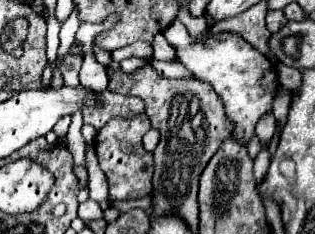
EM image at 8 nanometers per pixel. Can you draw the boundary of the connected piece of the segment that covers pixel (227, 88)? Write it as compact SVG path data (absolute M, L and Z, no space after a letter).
M174 20L166 30L162 30L168 44L176 50L178 60L200 80L212 84L216 94L222 98L226 108L226 118L234 124L232 136L236 136L238 144L246 146L254 136L256 122L266 114L272 112L272 102L276 98L276 90L280 86L278 74L274 64L254 50L242 36L238 34L220 34L216 38L194 40L188 36L184 24Z

